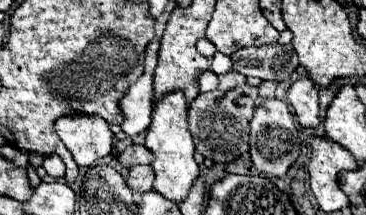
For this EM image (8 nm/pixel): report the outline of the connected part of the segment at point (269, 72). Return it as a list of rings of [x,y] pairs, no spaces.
[[[269,43],[261,47],[245,47],[231,55],[233,69],[247,77],[285,81],[299,65],[299,57],[293,45]]]

